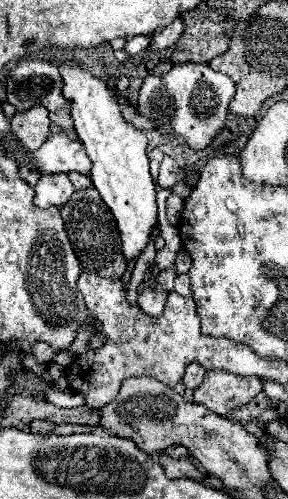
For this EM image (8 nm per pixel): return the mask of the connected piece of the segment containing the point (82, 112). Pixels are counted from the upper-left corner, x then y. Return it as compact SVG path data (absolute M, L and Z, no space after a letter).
M61 64L63 76L63 96L71 102L71 116L79 140L83 142L87 156L93 162L91 182L99 190L103 202L109 206L117 220L121 232L121 250L127 260L137 258L147 246L151 228L157 224L157 204L155 204L155 184L149 174L147 158L147 138L133 124L127 124L121 116L117 98L111 88L77 66Z

